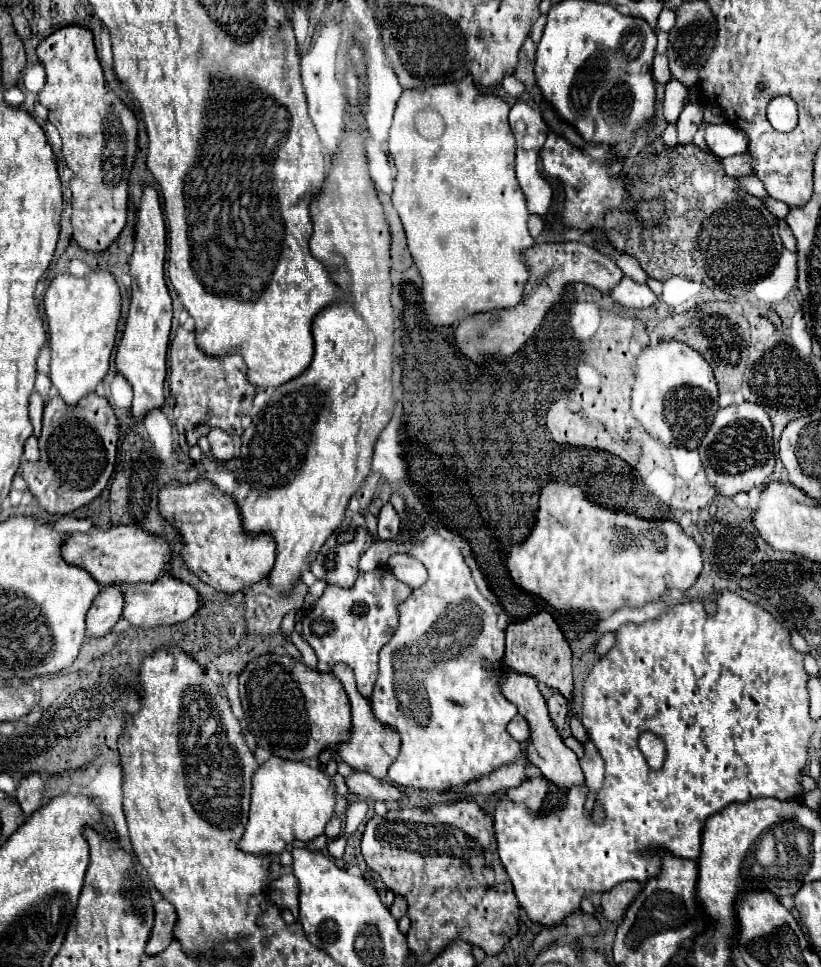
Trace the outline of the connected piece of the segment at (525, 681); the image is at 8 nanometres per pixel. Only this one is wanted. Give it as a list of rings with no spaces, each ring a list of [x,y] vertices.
[[[502,666],[502,670],[498,670],[496,674],[500,674],[500,684],[502,684],[502,692],[504,696],[516,704],[518,714],[524,716],[524,720],[530,726],[530,736],[528,736],[528,746],[526,746],[526,760],[532,762],[534,766],[540,768],[542,776],[550,782],[554,782],[560,788],[572,788],[576,784],[584,782],[584,774],[580,768],[580,762],[576,758],[576,754],[564,746],[562,736],[558,732],[558,728],[554,726],[554,722],[550,720],[548,714],[548,706],[546,700],[542,696],[542,692],[538,690],[538,684],[534,678],[518,674],[518,672],[510,672],[506,666]]]

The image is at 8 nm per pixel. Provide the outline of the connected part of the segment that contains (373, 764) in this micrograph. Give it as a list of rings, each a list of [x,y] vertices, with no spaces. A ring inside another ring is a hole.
[[[334,664],[332,666],[332,674],[336,678],[340,678],[348,698],[350,698],[350,706],[352,706],[352,728],[350,728],[350,736],[342,742],[336,744],[336,752],[340,754],[340,758],[352,766],[354,770],[360,772],[368,772],[376,778],[386,778],[388,766],[396,760],[398,752],[400,752],[400,734],[396,732],[396,728],[390,728],[382,722],[376,720],[376,716],[370,710],[370,702],[358,692],[356,688],[356,680],[354,680],[354,672],[346,666],[346,664]]]

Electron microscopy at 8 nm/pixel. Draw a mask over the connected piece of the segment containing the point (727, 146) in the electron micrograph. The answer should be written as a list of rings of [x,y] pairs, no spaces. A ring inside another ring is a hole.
[[[706,124],[704,140],[708,144],[708,150],[718,158],[736,156],[748,150],[748,138],[744,132],[730,124]]]

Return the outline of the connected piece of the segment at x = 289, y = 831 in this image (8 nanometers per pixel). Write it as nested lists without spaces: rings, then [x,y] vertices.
[[[272,756],[254,772],[252,784],[250,820],[238,842],[238,848],[248,854],[280,854],[286,844],[294,840],[310,842],[324,834],[328,820],[334,816],[336,790],[320,768],[310,768],[304,762]]]

